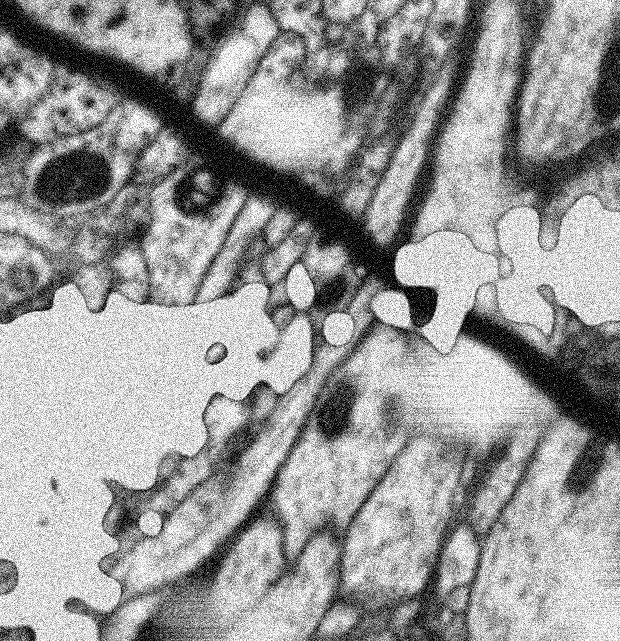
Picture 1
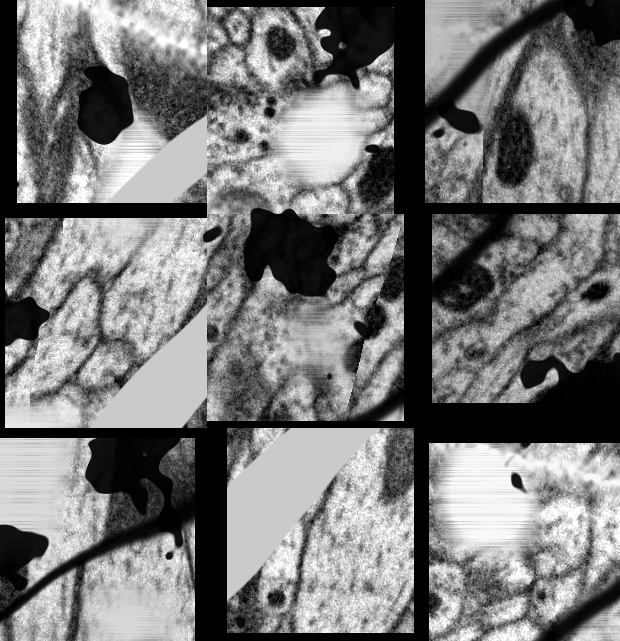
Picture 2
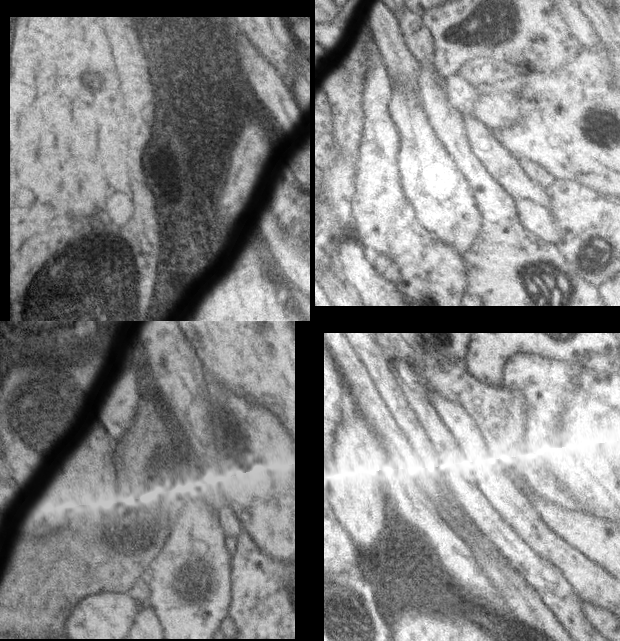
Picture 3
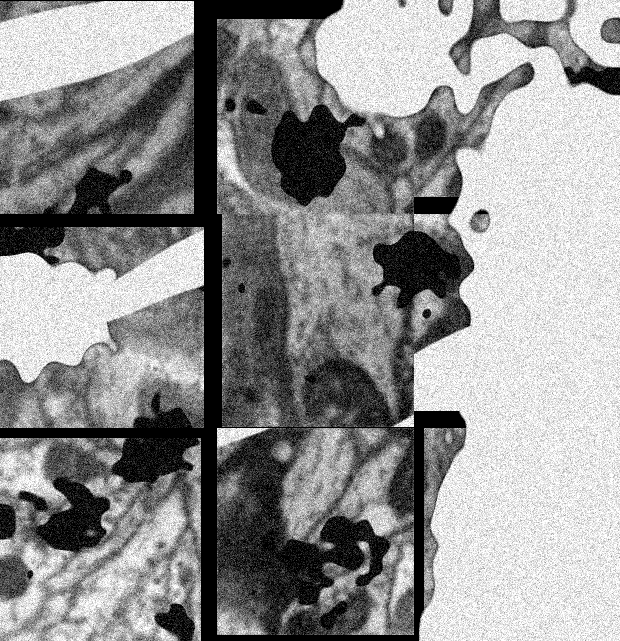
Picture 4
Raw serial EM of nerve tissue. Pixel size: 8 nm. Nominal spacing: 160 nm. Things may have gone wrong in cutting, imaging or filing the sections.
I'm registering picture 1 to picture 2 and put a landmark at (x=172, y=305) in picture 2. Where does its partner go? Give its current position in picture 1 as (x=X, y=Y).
(x=425, y=522)

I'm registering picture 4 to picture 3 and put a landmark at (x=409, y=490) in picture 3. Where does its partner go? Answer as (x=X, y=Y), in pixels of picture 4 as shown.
(x=243, y=521)

